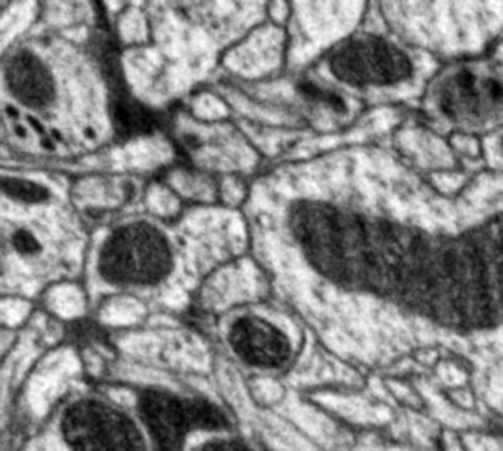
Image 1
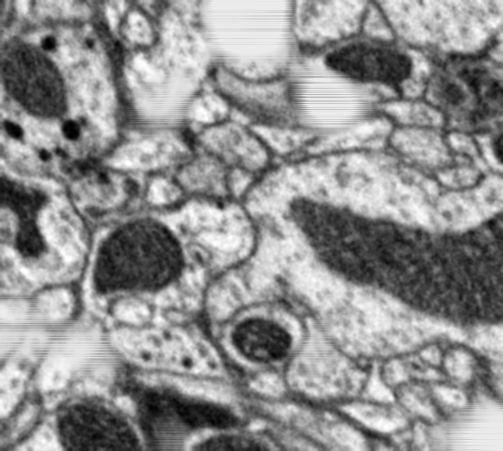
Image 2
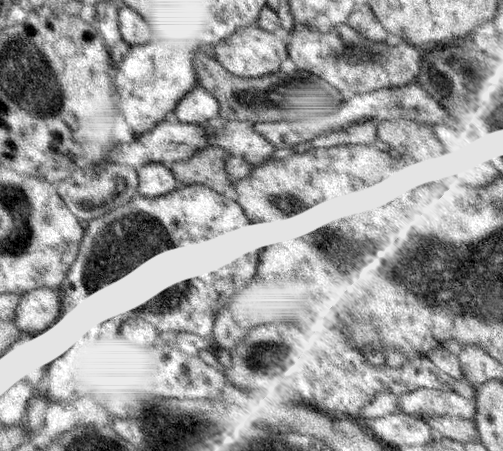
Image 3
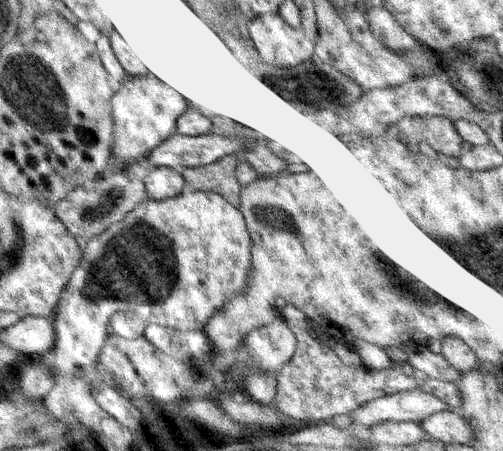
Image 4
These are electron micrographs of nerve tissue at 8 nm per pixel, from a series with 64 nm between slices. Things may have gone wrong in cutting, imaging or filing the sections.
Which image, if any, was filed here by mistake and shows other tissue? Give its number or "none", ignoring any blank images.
none

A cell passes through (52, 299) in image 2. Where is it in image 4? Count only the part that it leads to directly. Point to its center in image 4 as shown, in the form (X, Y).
(32, 336)

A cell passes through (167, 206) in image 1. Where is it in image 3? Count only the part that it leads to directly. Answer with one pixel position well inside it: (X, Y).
(154, 181)

